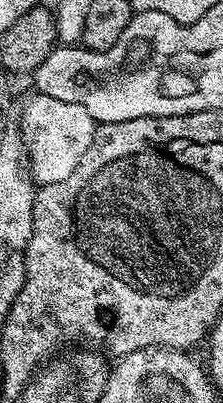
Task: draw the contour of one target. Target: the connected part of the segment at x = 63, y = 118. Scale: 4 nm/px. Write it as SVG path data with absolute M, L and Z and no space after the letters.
M38 94L32 98L25 107L25 120L19 123L25 150L31 160L31 174L38 184L63 181L63 177L79 165L79 157L83 157L93 143L93 118L83 105L71 105L71 101L59 101L56 97Z

